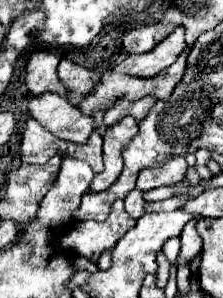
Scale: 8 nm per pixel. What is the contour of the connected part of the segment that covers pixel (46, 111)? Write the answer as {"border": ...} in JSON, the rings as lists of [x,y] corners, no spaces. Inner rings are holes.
{"border":[[[45,92],[29,98],[29,114],[57,138],[75,144],[87,144],[89,134],[93,132],[91,118],[59,94]]]}

